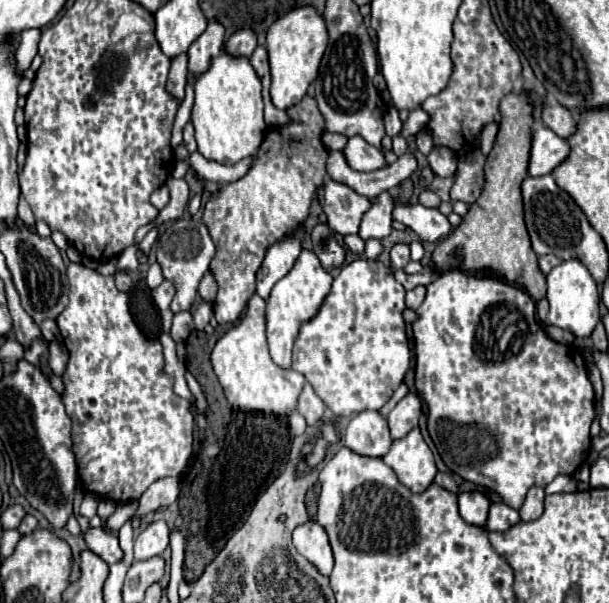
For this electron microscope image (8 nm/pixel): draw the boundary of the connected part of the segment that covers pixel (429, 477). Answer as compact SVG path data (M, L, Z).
M413 429L407 437L393 441L383 461L395 471L397 479L413 493L423 493L437 475L435 459L419 429Z

